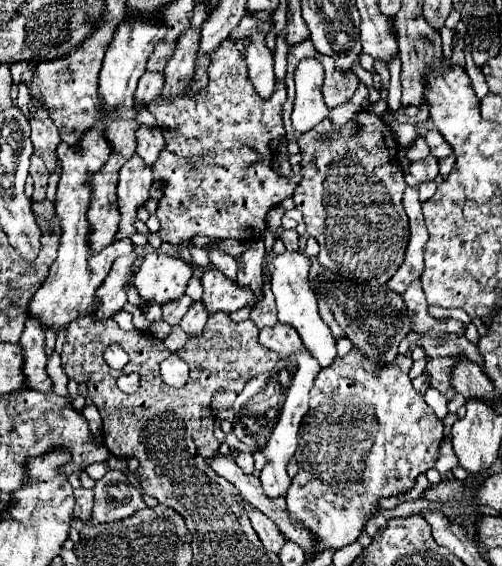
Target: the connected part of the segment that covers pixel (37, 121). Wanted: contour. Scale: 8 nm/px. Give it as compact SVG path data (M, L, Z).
M35 103L29 125L31 125L31 141L35 147L35 155L45 161L49 171L55 171L55 167L59 163L55 149L61 143L61 133L55 127L55 123L51 121L45 107L41 107L41 103Z

